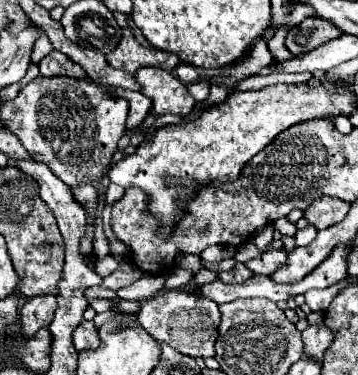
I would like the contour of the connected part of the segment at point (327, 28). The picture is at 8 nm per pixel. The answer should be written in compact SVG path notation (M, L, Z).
M308 17L300 25L288 31L286 47L294 55L304 55L320 47L322 43L336 39L338 35L342 35L342 31L332 21L322 19L322 17Z

